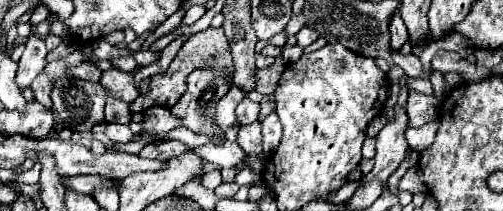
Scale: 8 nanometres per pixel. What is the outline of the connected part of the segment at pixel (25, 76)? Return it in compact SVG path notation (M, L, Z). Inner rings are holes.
M32 27L32 35L26 41L26 49L18 61L18 75L16 83L18 87L28 87L32 79L46 67L46 55L48 49L44 45L44 39L36 35L36 27Z

